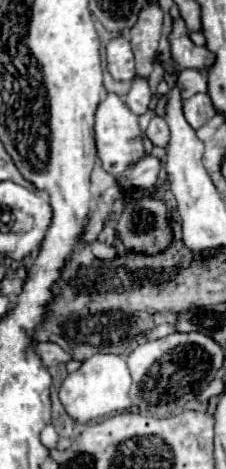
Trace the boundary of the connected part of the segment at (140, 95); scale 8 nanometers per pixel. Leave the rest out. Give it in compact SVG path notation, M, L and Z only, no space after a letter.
M134 77L132 79L132 87L130 91L124 95L124 103L130 107L130 111L134 111L136 115L144 115L148 111L148 103L152 99L152 91L148 87L148 81L142 77Z

